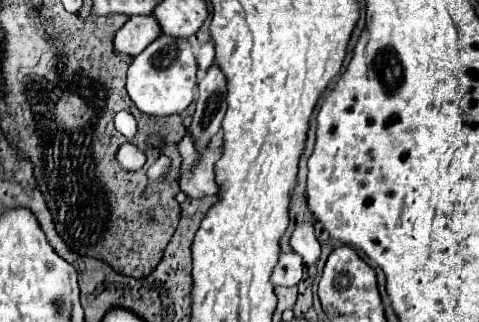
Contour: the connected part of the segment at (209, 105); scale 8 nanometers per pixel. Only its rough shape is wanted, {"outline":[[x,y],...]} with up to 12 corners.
{"outline":[[213,64],[199,82],[191,134],[197,148],[221,128],[227,78]]}

